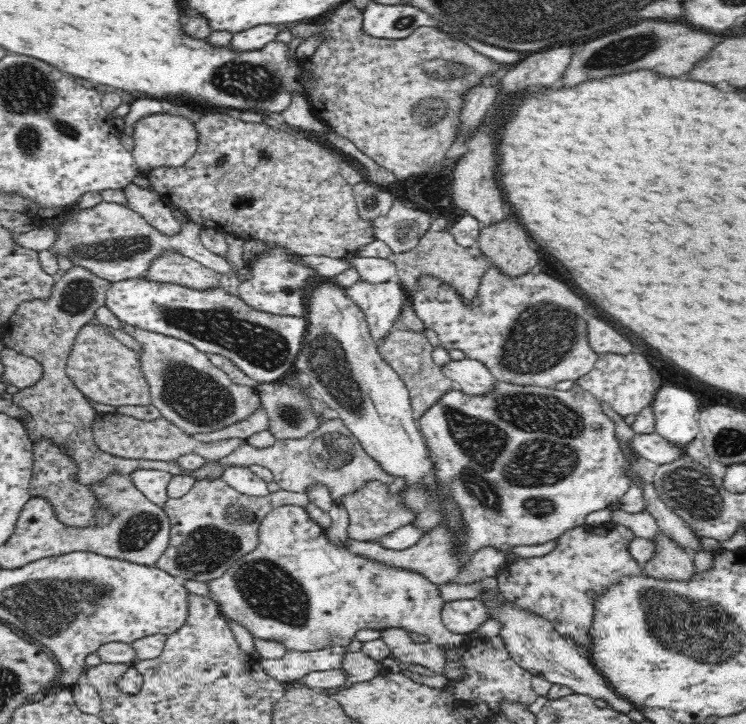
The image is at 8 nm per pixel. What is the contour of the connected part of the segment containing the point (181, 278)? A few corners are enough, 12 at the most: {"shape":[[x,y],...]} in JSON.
{"shape":[[175,252],[145,276],[196,289],[220,285],[220,273]]}

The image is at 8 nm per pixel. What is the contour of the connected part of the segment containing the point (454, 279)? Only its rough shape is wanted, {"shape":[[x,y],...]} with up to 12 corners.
{"shape":[[425,230],[393,253],[399,283],[418,294],[420,276],[453,288],[472,306],[490,267],[476,246],[448,230]]}

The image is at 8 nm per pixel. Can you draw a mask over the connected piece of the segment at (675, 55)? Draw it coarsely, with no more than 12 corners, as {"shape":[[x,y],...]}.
{"shape":[[642,20],[576,46],[559,84],[692,73],[718,36]]}

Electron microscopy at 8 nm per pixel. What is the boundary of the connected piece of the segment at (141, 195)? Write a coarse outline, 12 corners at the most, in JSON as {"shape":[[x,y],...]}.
{"shape":[[123,188],[131,210],[168,235],[180,230],[175,209],[152,188]]}

